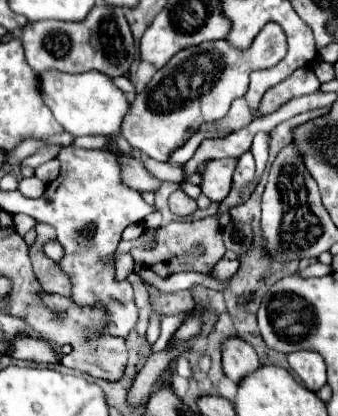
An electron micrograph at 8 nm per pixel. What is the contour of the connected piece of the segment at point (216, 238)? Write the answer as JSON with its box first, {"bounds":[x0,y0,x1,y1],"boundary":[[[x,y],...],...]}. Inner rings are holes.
{"bounds":[131,201,231,277],"boundary":[[[223,201],[219,205],[218,212],[213,216],[207,216],[199,221],[189,221],[189,223],[169,223],[159,229],[147,229],[149,235],[155,239],[155,247],[143,249],[143,247],[133,247],[131,255],[133,259],[143,261],[145,267],[155,271],[161,277],[169,277],[173,273],[184,271],[194,271],[197,273],[209,273],[215,266],[215,259],[219,259],[225,253],[225,246],[222,240],[222,228],[218,217],[222,213],[227,213],[231,207],[225,207]],[[196,247],[203,248],[203,254],[196,252]]]}

